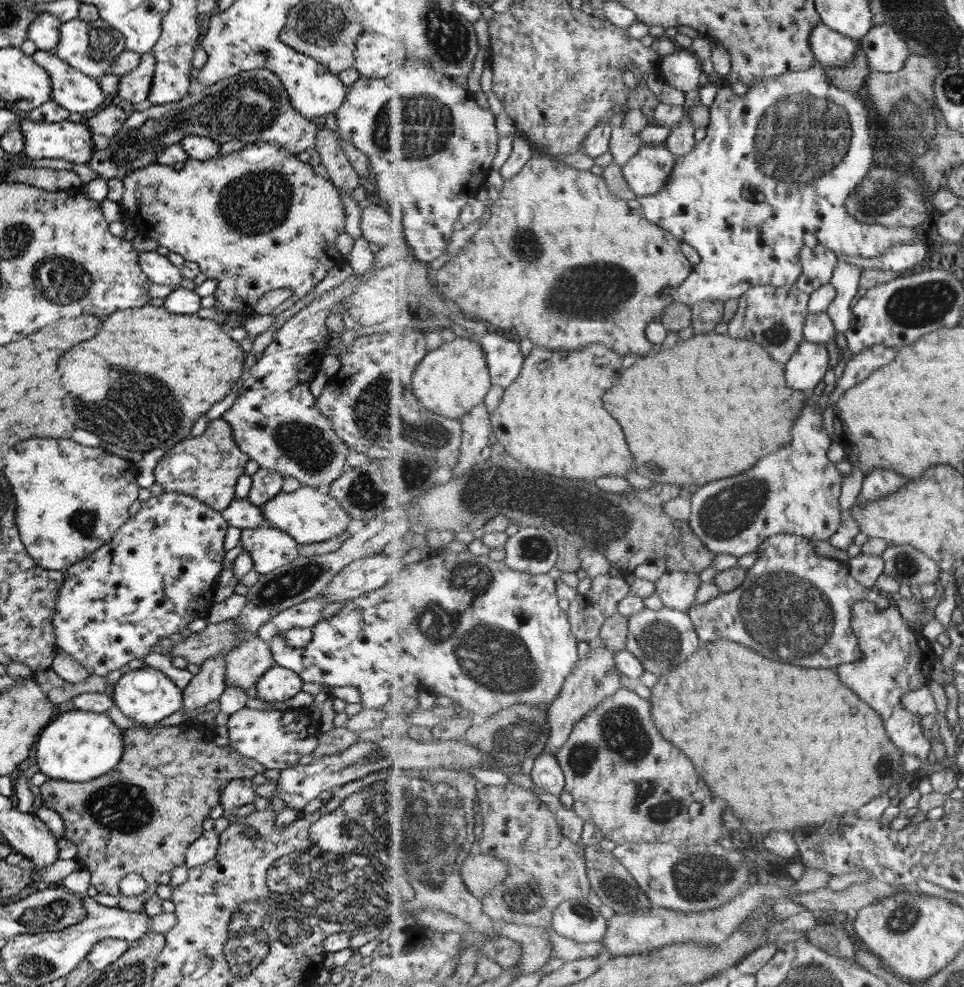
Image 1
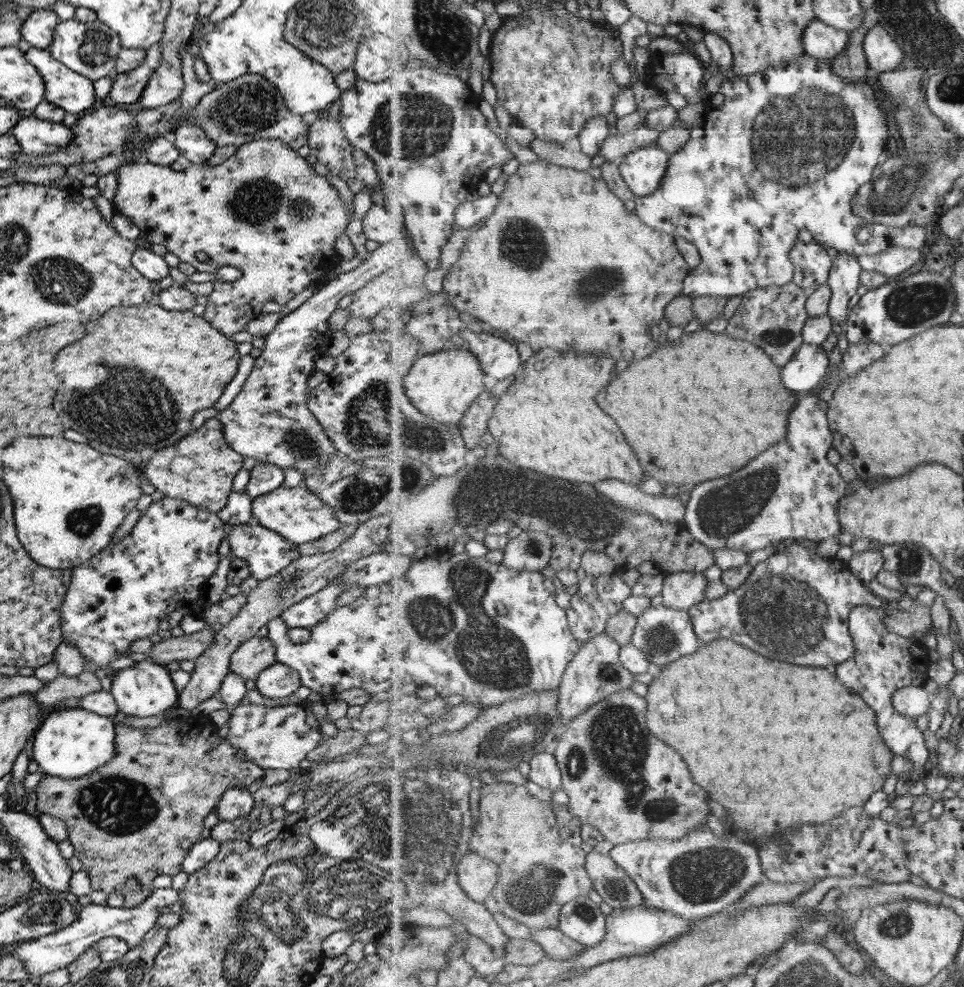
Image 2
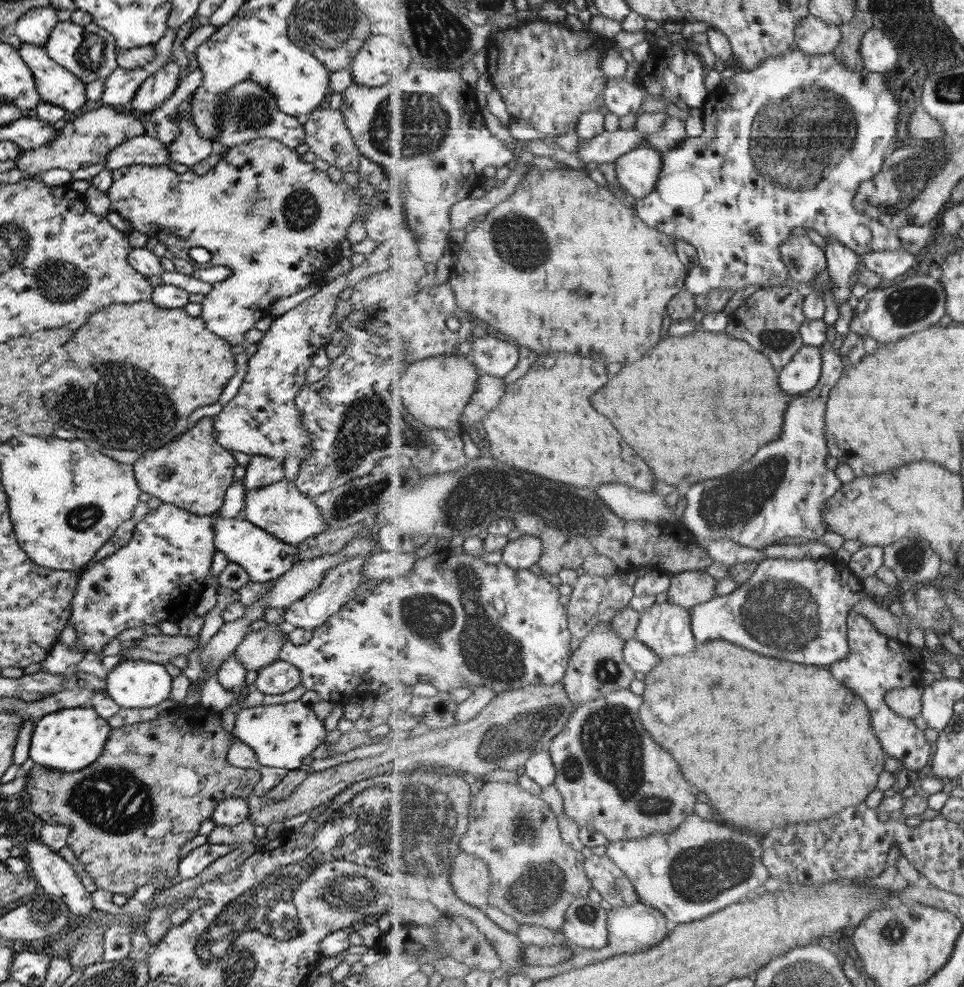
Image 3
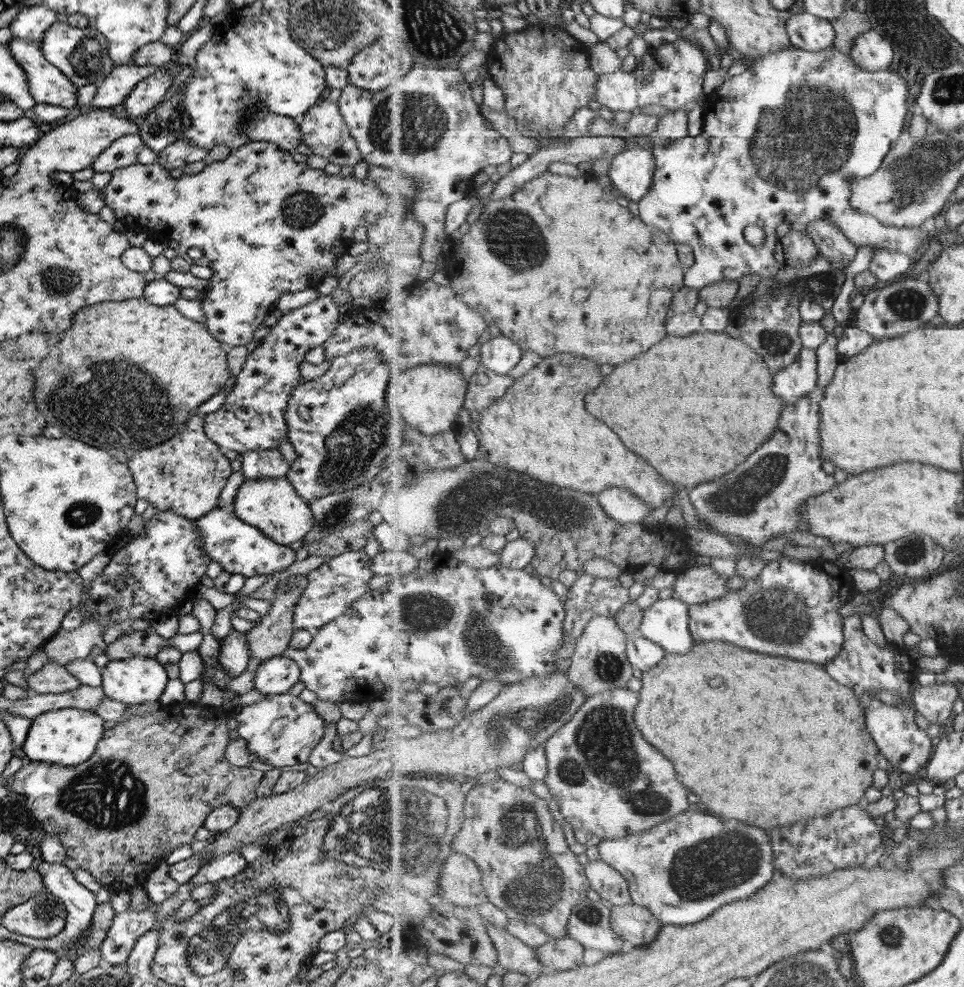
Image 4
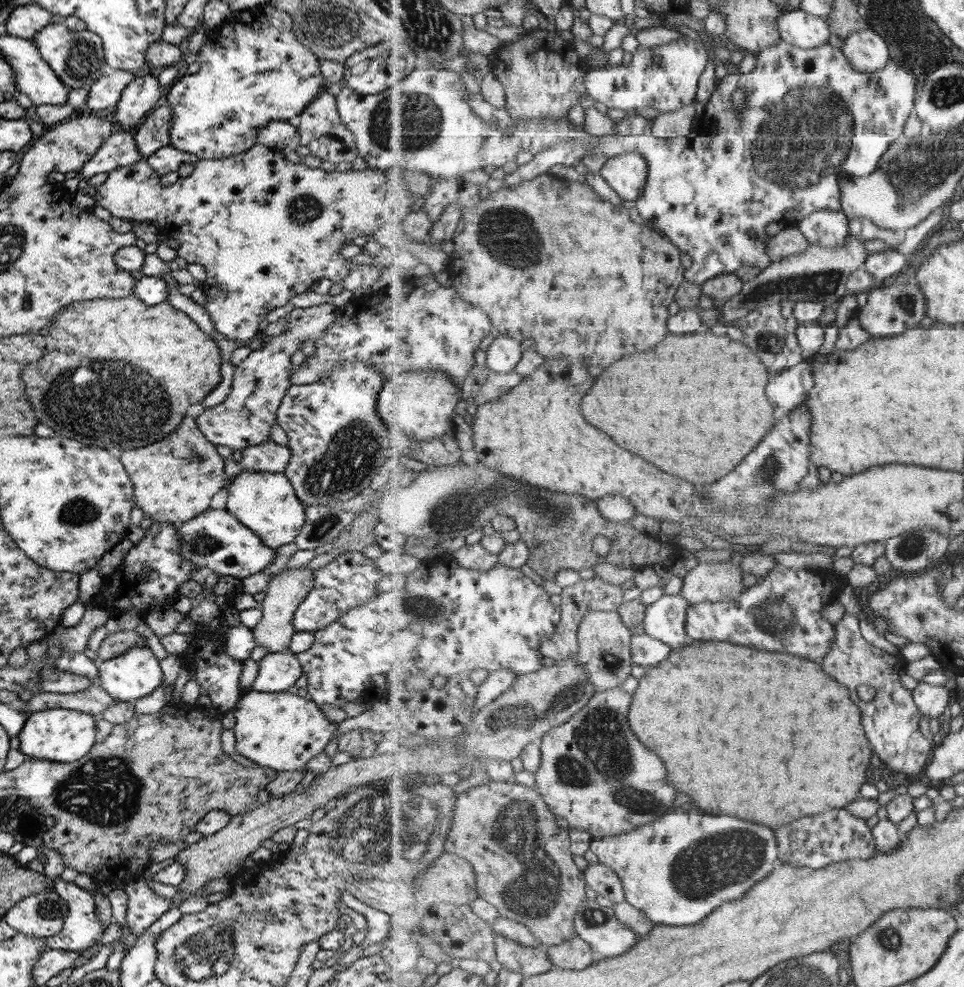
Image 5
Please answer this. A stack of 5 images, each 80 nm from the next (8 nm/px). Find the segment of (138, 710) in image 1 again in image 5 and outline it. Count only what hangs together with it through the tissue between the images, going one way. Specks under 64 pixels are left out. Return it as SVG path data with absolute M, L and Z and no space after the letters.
M132 646L121 654L108 658L96 665L97 682L110 697L119 702L134 702L154 691L161 682L161 670L155 656L147 647Z

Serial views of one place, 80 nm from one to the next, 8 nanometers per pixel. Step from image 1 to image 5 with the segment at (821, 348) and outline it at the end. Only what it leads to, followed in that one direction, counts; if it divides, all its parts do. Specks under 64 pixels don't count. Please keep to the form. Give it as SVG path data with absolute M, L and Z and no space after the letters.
M805 357L801 365L777 373L767 386L767 396L783 414L791 414L808 399L815 386L812 357Z

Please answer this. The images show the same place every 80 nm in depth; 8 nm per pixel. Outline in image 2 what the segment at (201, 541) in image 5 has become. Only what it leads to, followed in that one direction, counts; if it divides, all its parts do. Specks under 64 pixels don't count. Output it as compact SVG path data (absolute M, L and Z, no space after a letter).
M257 522L231 525L231 530L226 534L225 540L229 544L230 554L247 563L249 574L256 582L275 576L291 561L300 557L295 544L279 536L275 531L263 528Z

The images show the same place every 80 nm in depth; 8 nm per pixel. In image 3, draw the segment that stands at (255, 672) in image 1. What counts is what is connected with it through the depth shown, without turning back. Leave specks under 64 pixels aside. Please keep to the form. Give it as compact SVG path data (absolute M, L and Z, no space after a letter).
M266 623L258 631L245 633L233 654L243 668L246 668L246 672L248 670L256 671L278 658L283 641L282 632Z

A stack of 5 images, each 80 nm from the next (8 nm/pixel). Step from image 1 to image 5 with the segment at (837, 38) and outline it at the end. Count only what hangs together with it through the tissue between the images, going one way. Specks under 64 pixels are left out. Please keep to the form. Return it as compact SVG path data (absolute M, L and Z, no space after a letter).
M799 9L783 13L778 25L781 38L792 45L812 49L829 44L830 23L825 17Z

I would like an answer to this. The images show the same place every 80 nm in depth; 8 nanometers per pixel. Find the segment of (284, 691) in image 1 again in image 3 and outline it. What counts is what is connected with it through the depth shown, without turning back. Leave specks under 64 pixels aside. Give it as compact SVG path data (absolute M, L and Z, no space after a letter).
M275 659L256 670L251 688L263 694L283 694L300 682L299 671L291 663Z

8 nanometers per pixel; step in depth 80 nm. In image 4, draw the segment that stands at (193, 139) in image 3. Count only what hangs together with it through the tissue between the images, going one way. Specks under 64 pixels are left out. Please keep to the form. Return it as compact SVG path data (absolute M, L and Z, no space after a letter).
M177 138L176 141L165 146L161 151L158 152L156 158L156 163L159 166L170 171L174 168L183 167L189 162L199 162L199 160L204 160L207 150L191 144L188 140L184 138Z

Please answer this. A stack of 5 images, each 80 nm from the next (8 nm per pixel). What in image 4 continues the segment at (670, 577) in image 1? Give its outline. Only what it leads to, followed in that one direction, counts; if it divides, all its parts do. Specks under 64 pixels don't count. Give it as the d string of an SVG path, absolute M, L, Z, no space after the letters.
M698 566L678 574L673 597L696 605L724 597L731 591L729 576L719 574L713 566Z

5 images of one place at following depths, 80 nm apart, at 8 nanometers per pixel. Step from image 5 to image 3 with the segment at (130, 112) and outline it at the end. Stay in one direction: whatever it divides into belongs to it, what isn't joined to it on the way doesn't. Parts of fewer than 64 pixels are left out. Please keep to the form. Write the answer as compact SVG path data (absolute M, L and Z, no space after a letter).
M172 58L147 77L129 101L129 106L136 116L147 115L160 107L160 104L167 100L177 88L180 76L180 66Z

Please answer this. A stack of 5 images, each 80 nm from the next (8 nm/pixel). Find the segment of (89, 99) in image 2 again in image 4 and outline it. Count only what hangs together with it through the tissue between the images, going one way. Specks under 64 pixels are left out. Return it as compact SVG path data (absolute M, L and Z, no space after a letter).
M11 37L5 45L23 70L29 94L37 104L74 108L77 86L47 62L38 44Z

